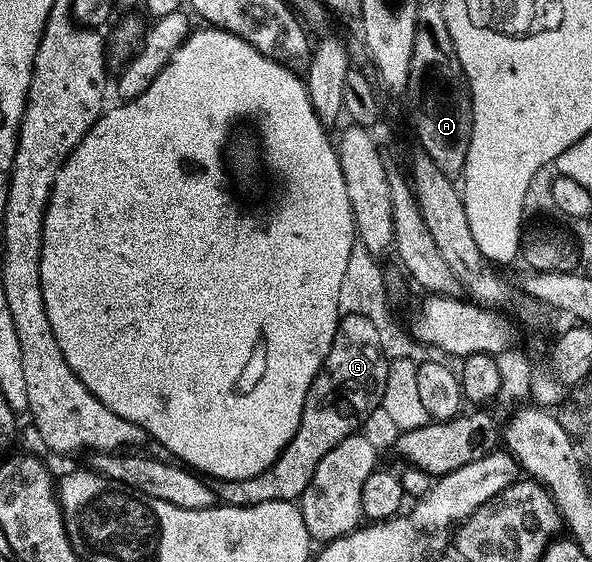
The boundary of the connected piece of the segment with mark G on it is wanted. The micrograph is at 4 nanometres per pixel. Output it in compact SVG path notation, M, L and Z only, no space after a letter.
M345 316L340 321L334 346L326 358L324 368L316 375L302 410L302 422L298 434L286 446L278 462L270 470L249 480L225 480L215 485L217 501L221 505L234 508L253 508L266 502L298 502L306 494L322 458L351 436L357 435L360 428L375 412L381 411L386 394L388 360L383 353L383 338L375 322L369 317Z

